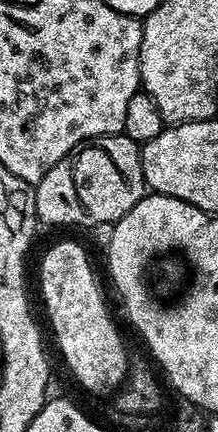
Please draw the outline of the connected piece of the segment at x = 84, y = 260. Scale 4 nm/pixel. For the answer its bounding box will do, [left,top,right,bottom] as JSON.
[42,242,130,395]

